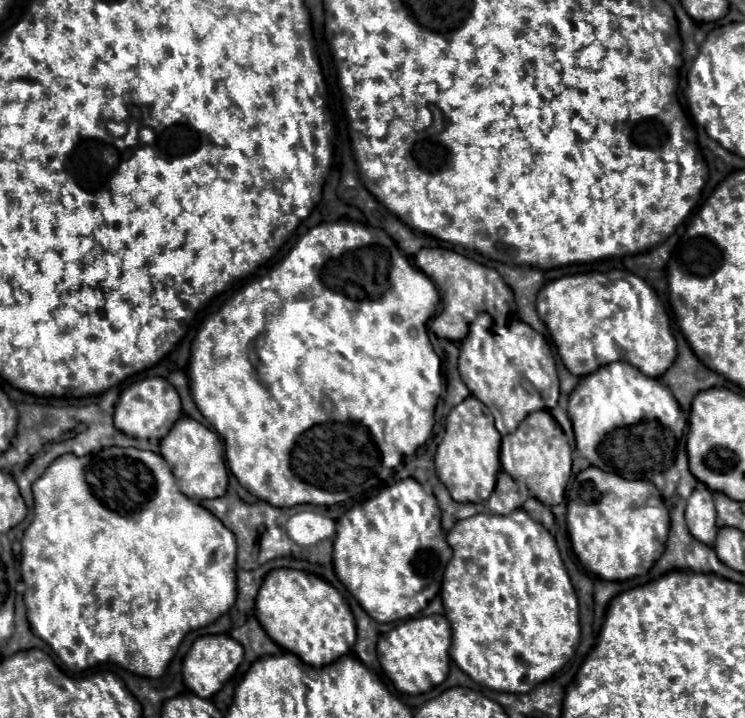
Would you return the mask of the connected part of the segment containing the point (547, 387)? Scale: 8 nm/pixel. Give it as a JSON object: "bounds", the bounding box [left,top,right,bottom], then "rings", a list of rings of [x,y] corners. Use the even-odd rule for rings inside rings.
{"bounds":[459,314,559,436],"rings":[[[479,314],[461,344],[459,374],[471,394],[489,408],[503,436],[511,434],[511,428],[515,432],[527,414],[557,406],[559,378],[551,348],[539,332],[519,320],[499,328],[489,314]]]}

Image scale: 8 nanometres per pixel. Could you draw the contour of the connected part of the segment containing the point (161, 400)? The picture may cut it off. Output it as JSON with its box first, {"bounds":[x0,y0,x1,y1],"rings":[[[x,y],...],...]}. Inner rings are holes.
{"bounds":[115,378,181,438],"rings":[[[145,378],[141,382],[133,382],[121,392],[121,398],[115,406],[115,426],[127,436],[135,438],[163,438],[173,428],[173,424],[181,418],[181,398],[177,390],[165,378]]]}

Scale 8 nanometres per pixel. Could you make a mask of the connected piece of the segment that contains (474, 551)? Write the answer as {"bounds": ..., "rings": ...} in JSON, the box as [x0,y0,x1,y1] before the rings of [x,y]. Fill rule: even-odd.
{"bounds":[441,510,579,692],"rings":[[[515,510],[509,516],[475,514],[459,520],[447,532],[447,544],[453,556],[445,568],[441,600],[453,630],[453,662],[477,684],[501,692],[529,692],[559,672],[579,644],[579,606],[549,530],[525,510]]]}

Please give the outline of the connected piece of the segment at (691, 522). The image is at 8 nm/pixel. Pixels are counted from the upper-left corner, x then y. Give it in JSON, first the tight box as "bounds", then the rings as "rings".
{"bounds":[685,488,717,544],"rings":[[[695,488],[693,494],[687,500],[685,508],[685,520],[689,532],[703,544],[713,544],[717,536],[717,524],[715,524],[715,506],[711,498],[711,490]]]}

